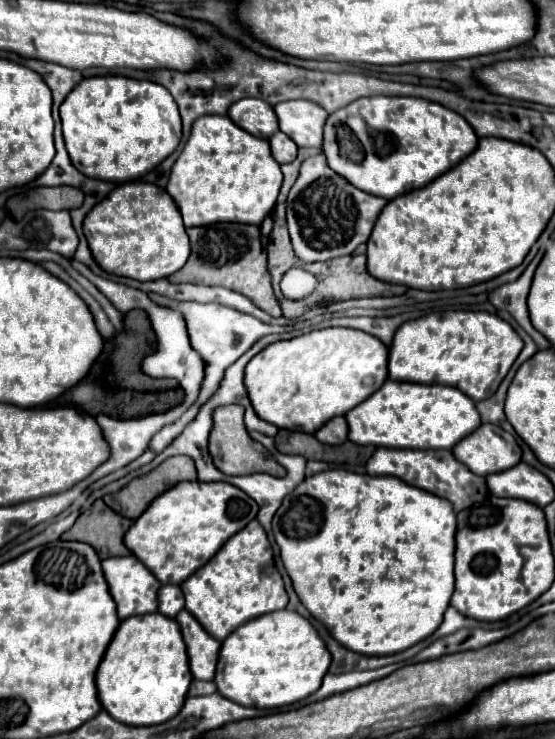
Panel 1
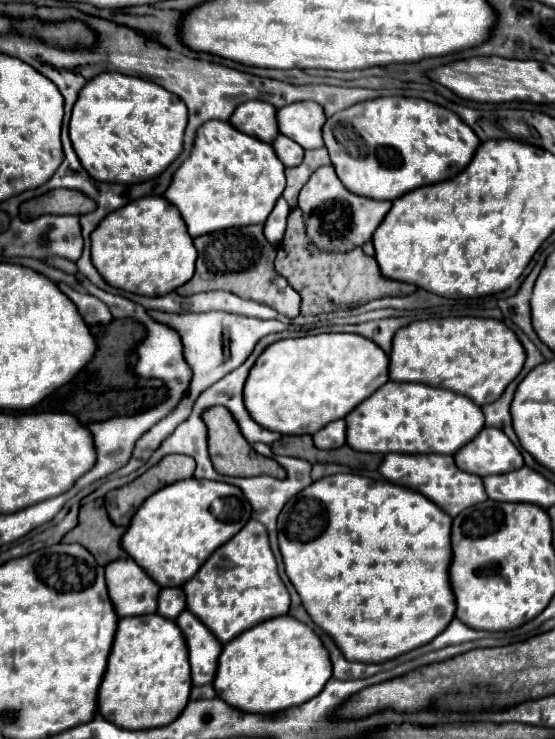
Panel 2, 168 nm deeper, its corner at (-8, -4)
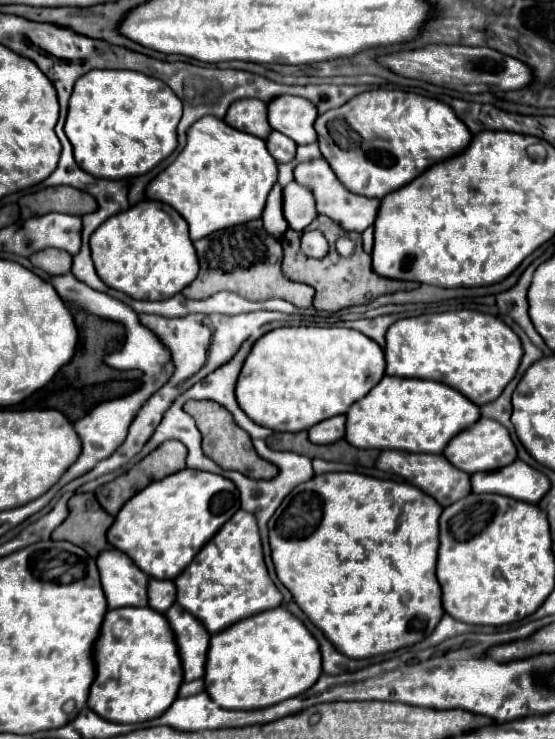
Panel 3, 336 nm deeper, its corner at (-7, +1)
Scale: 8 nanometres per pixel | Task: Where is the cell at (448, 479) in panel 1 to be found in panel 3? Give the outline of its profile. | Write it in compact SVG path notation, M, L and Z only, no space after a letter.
M381 451L377 463L377 469L387 471L387 473L395 473L399 477L403 477L405 481L409 481L411 485L419 487L421 491L425 491L427 495L431 495L433 499L437 499L437 503L441 507L449 507L453 505L457 499L463 499L465 495L471 493L471 483L469 483L469 473L453 467L445 455L431 455L431 453L407 453L407 451Z

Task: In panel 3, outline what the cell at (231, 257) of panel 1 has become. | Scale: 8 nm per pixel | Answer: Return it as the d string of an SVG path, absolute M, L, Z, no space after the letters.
M261 219L229 227L225 231L215 231L215 233L207 235L207 237L195 241L193 245L197 249L197 257L199 257L201 269L199 269L197 279L181 291L185 297L189 297L189 299L205 299L205 297L209 297L209 295L213 295L217 291L233 291L233 293L249 299L249 301L265 301L265 299L279 297L279 299L285 299L285 301L293 303L295 307L311 307L311 299L313 299L315 289L305 285L305 283L295 283L295 281L287 279L281 273L281 257L283 257L281 243L263 229Z

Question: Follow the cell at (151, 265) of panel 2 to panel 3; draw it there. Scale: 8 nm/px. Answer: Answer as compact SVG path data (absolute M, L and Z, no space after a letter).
M143 199L127 211L121 211L121 215L107 219L91 235L91 253L103 283L135 299L159 301L173 297L187 287L199 271L185 219L167 203L153 199Z

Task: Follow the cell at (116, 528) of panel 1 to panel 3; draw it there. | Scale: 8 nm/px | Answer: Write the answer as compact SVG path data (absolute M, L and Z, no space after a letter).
M77 493L69 501L69 517L53 531L53 541L71 541L73 545L89 551L97 557L109 547L107 531L113 525L113 517L97 503L93 493Z

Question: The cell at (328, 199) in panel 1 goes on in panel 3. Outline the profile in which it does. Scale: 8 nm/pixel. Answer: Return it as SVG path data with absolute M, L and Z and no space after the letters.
M313 159L313 161L307 161L307 163L299 163L295 167L295 181L301 183L303 187L309 187L309 191L313 191L313 197L317 199L317 211L327 215L335 223L339 223L345 231L363 233L367 227L373 225L381 201L347 191L341 185L341 181L335 177L335 173L331 171L331 167L325 159Z

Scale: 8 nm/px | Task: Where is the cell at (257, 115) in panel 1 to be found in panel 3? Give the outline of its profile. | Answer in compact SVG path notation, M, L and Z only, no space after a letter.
M241 99L231 103L225 115L225 123L261 139L267 139L271 133L267 121L267 103L261 103L259 99Z

